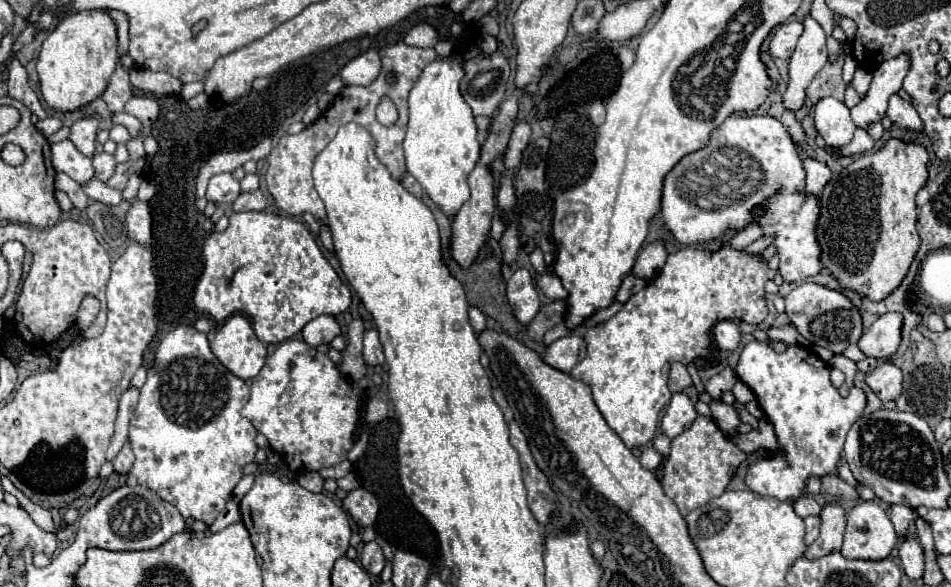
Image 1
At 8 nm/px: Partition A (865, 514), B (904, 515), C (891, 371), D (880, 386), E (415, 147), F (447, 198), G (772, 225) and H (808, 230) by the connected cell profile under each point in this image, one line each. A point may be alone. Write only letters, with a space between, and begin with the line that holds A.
A
B
C D
E F
G H

